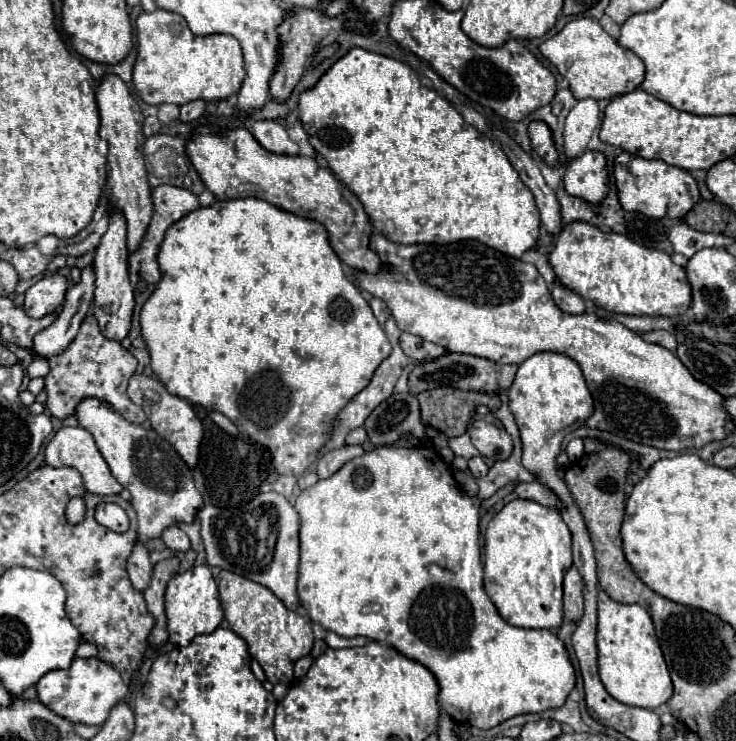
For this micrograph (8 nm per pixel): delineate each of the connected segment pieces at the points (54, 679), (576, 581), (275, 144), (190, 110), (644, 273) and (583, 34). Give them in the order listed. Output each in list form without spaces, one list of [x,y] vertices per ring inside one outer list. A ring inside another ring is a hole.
[[[97,657],[73,659],[69,669],[55,669],[45,673],[35,689],[39,701],[53,713],[65,717],[71,723],[85,725],[103,725],[109,717],[109,711],[127,695],[127,685],[123,683],[121,675]]]
[[[571,567],[563,577],[563,605],[565,619],[579,621],[583,617],[583,579],[575,567]]]
[[[255,121],[251,131],[267,151],[279,155],[299,155],[299,145],[287,137],[285,127],[277,121]]]
[[[191,101],[191,103],[187,103],[187,105],[183,105],[181,107],[181,121],[195,121],[195,119],[199,119],[201,117],[201,113],[205,111],[205,101]]]
[[[585,221],[563,227],[549,253],[549,263],[565,289],[611,313],[677,317],[685,315],[691,305],[691,285],[685,269],[675,265],[665,251],[637,245],[619,233],[603,233]]]
[[[591,17],[569,21],[557,35],[543,41],[539,51],[569,81],[569,89],[577,99],[611,99],[625,95],[635,91],[645,77],[643,61],[629,49],[623,49],[611,35],[603,31],[599,21]]]

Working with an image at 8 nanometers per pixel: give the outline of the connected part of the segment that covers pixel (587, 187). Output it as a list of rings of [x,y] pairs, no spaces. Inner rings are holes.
[[[587,151],[581,157],[565,163],[565,191],[581,197],[593,205],[599,205],[609,191],[605,157],[599,151]]]

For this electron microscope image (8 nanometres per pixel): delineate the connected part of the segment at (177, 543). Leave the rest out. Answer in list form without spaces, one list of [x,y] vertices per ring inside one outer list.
[[[171,525],[167,529],[163,529],[161,533],[161,539],[165,541],[165,545],[173,551],[187,551],[189,549],[189,537],[177,527],[177,525]]]

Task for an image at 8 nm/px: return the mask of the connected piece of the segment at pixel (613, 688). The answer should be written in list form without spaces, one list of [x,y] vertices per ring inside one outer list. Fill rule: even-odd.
[[[599,591],[596,645],[599,649],[599,677],[611,697],[625,705],[645,709],[655,709],[669,701],[673,695],[673,683],[657,643],[651,615],[641,605],[617,603],[605,591]]]

